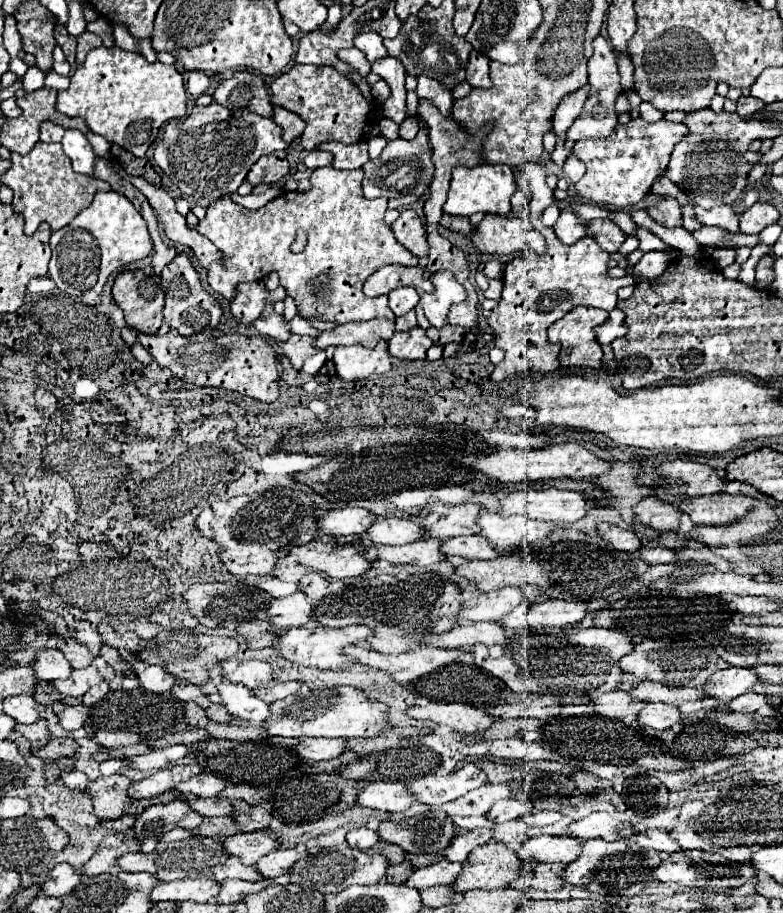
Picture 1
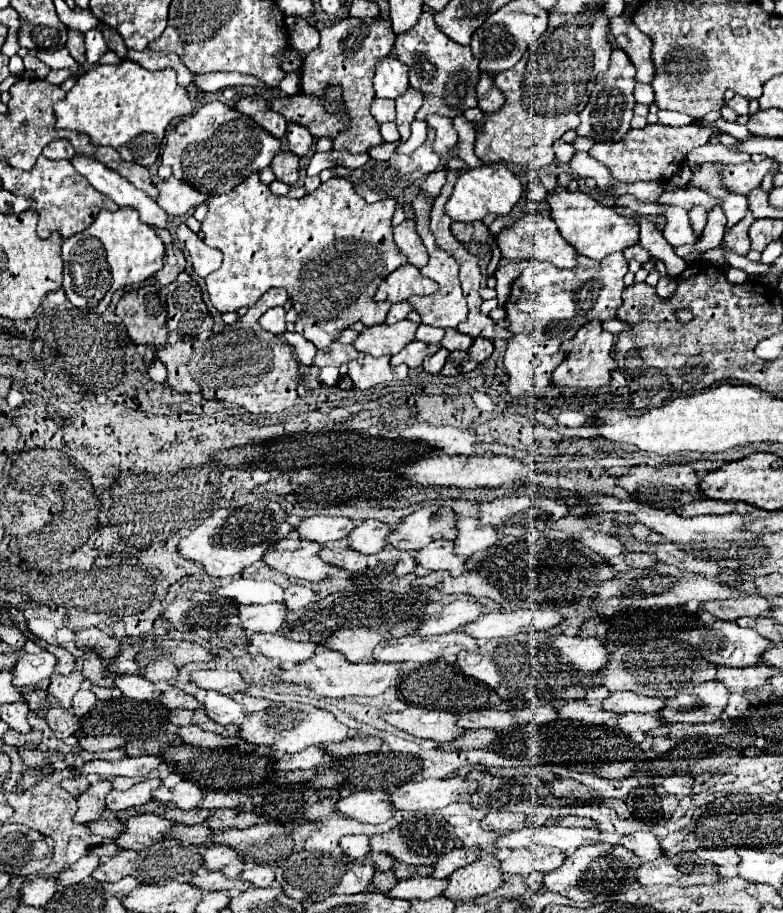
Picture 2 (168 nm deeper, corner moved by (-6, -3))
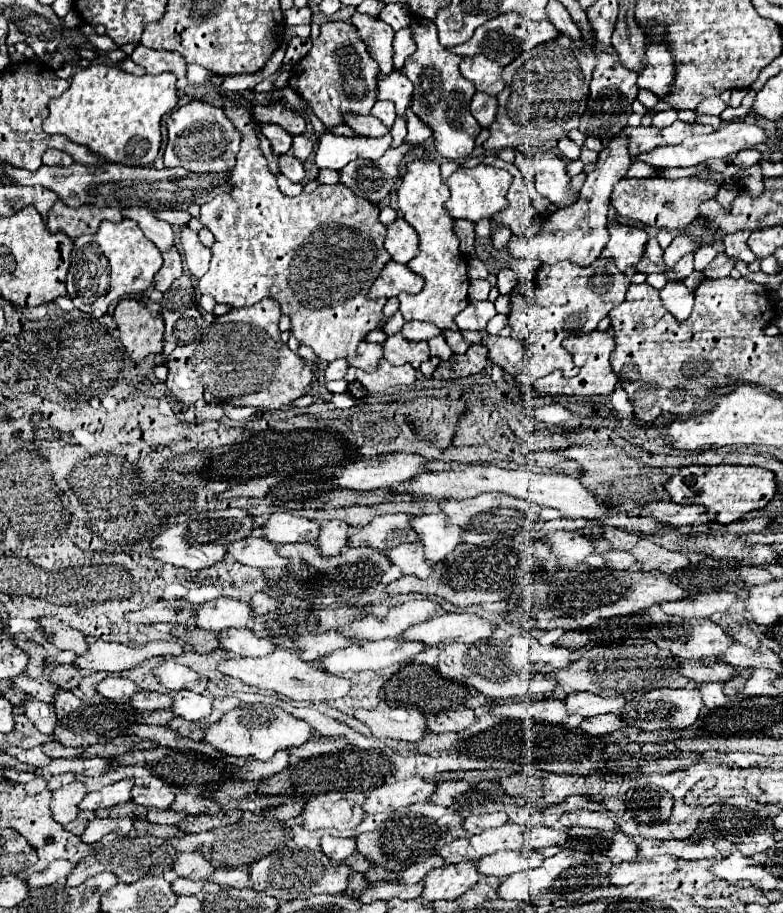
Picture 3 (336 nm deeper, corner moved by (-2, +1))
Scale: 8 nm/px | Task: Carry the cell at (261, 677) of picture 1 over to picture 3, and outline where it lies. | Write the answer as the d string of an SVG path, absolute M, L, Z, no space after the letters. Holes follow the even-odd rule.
M163 661L161 665L157 665L153 671L153 677L165 685L169 691L181 691L181 689L189 689L189 691L197 691L203 693L207 687L207 679L197 675L195 671L191 671L185 665L179 665L175 661Z

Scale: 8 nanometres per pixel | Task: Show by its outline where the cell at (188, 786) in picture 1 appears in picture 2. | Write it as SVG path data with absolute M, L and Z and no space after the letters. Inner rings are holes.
M181 781L179 785L175 785L173 789L169 787L159 787L157 791L153 791L153 797L161 803L173 803L181 809L195 809L201 803L201 797L205 797L207 789L201 789L195 781Z

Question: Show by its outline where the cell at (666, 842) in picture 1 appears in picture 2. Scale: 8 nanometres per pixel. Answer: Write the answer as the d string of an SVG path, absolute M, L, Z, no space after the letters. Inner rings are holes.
M637 831L633 835L627 835L621 839L621 845L631 849L635 855L639 855L643 861L653 861L665 853L661 853L663 849L659 847L659 837L647 831Z

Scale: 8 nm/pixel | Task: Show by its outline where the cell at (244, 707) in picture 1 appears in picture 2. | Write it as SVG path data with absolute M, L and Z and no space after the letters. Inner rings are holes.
M207 691L203 709L207 711L207 715L213 721L217 721L221 725L229 725L229 723L239 725L241 721L245 721L245 717L249 717L249 713L245 711L245 707L241 703L237 703L235 699L231 699L225 693L215 693L215 691Z

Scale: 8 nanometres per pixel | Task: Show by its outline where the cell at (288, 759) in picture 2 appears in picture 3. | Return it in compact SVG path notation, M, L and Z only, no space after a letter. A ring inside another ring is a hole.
M277 751L273 755L273 759L269 761L249 761L245 763L235 775L233 779L243 779L243 781L261 781L267 779L269 775L279 773L281 769L287 767L289 761L289 751Z

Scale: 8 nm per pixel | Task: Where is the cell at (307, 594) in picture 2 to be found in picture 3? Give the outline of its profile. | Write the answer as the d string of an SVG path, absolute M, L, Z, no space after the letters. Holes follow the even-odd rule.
M255 593L255 595L251 597L249 605L253 607L255 615L265 615L265 613L269 613L269 611L273 611L273 609L277 607L277 601L271 599L271 597L267 597L265 593Z

